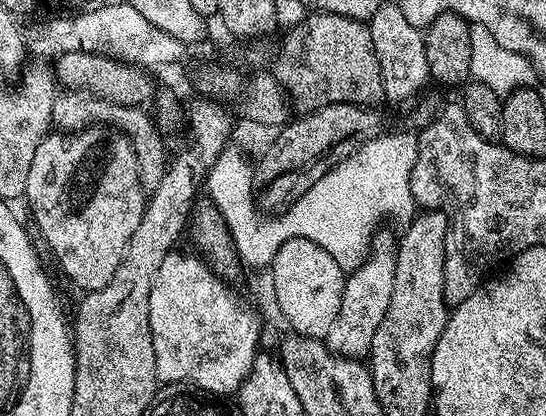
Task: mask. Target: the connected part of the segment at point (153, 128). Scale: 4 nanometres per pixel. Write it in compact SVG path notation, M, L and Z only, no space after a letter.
M61 89L54 100L52 125L60 132L75 132L85 130L88 126L115 126L130 140L134 152L138 156L138 172L140 182L145 191L151 192L158 188L158 180L168 170L170 154L164 151L164 138L161 127L156 125L156 119L147 109L139 106L123 106L114 104L110 100L102 100L88 90Z

